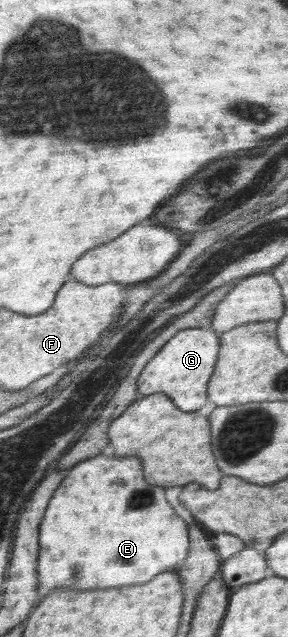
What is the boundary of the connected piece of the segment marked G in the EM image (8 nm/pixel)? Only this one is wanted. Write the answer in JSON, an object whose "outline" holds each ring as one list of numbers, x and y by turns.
{"outline":[[211,325,181,330,146,363,138,376,139,398,164,393,183,412,194,412,207,402,207,384,214,372,221,339]]}

